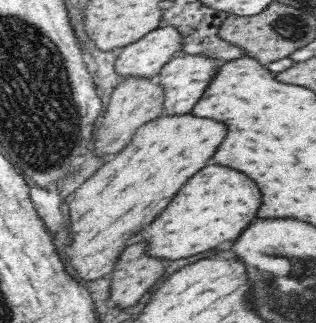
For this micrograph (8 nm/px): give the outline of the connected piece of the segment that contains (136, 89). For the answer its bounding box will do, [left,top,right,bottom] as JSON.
[93,77,165,158]

